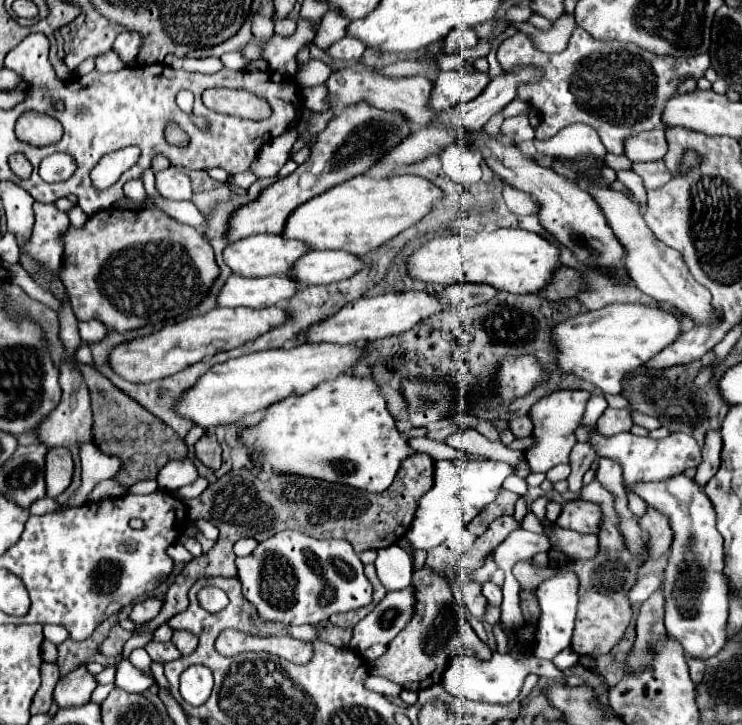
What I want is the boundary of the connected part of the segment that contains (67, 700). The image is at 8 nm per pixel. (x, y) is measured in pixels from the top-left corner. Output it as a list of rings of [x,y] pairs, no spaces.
[[[82,665],[74,671],[70,671],[66,677],[60,677],[60,681],[54,687],[54,701],[60,709],[84,705],[90,699],[92,689],[96,687],[94,677],[88,673],[88,669]]]

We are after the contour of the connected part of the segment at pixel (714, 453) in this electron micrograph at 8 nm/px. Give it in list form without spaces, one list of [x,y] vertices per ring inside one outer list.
[[[712,431],[706,435],[706,441],[704,441],[704,447],[702,447],[702,463],[698,467],[698,473],[696,473],[696,483],[700,485],[706,485],[708,483],[708,477],[712,477],[718,467],[720,467],[720,451],[722,451],[722,437],[720,437],[720,431]]]

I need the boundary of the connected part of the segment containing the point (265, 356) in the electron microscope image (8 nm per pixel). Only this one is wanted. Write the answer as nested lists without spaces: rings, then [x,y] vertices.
[[[322,343],[322,345],[294,345],[288,349],[270,349],[270,351],[260,351],[260,353],[250,353],[242,355],[238,359],[228,359],[224,363],[218,363],[210,367],[192,389],[186,389],[178,399],[176,399],[176,413],[180,417],[186,417],[188,421],[194,421],[196,425],[210,429],[218,425],[230,425],[236,423],[242,415],[252,415],[260,413],[272,403],[286,399],[290,395],[300,395],[310,391],[312,387],[320,385],[322,381],[330,381],[336,375],[348,371],[358,359],[360,359],[360,347],[354,345],[332,345],[332,343]]]

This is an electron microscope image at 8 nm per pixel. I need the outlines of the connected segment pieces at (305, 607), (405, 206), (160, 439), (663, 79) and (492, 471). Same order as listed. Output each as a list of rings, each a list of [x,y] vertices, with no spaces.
[[[282,531],[282,533],[276,533],[274,537],[262,541],[258,545],[258,549],[248,555],[248,557],[236,557],[236,567],[238,567],[238,579],[242,583],[242,595],[248,603],[252,603],[256,607],[256,613],[262,621],[280,621],[284,625],[304,625],[304,623],[320,623],[320,621],[328,621],[330,615],[334,613],[342,613],[342,611],[356,611],[360,607],[368,607],[372,603],[372,585],[370,581],[366,579],[364,575],[364,565],[358,557],[358,553],[352,549],[352,545],[348,541],[340,541],[340,539],[314,539],[314,537],[308,537],[308,535],[302,535],[298,531]]]
[[[364,175],[352,177],[296,207],[286,219],[282,237],[304,241],[310,251],[346,251],[364,255],[420,221],[440,197],[442,191],[436,185],[416,175],[390,179],[370,179]]]
[[[74,361],[76,369],[82,373],[88,391],[90,391],[90,403],[92,403],[92,437],[94,443],[100,447],[102,453],[120,457],[122,469],[114,477],[124,489],[132,487],[136,481],[142,479],[156,479],[158,471],[168,461],[182,461],[188,457],[188,447],[184,445],[182,437],[178,437],[168,425],[158,421],[154,415],[150,415],[144,407],[140,407],[136,401],[126,397],[118,387],[114,387],[104,375],[94,371],[90,365]]]
[[[580,27],[574,29],[566,49],[560,53],[536,49],[534,41],[518,31],[500,43],[498,61],[504,71],[514,71],[518,67],[542,71],[538,81],[524,83],[518,89],[518,97],[534,105],[542,115],[542,123],[536,127],[536,139],[550,139],[566,125],[584,123],[598,131],[604,147],[614,155],[624,153],[624,141],[628,137],[660,127],[660,113],[668,99],[676,95],[680,81],[700,79],[710,67],[708,55],[654,55],[632,43],[596,41]]]
[[[448,459],[436,461],[434,487],[428,491],[416,509],[412,527],[406,533],[412,549],[430,551],[444,541],[444,537],[458,525],[468,525],[476,513],[480,513],[488,503],[492,503],[502,487],[502,481],[514,473],[514,467],[502,461],[468,461],[468,459]]]

